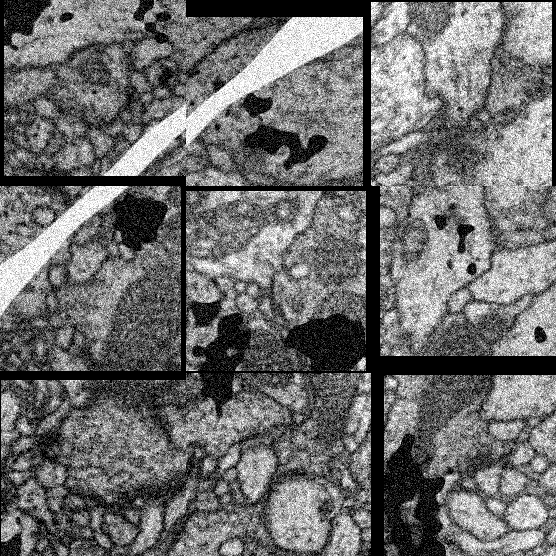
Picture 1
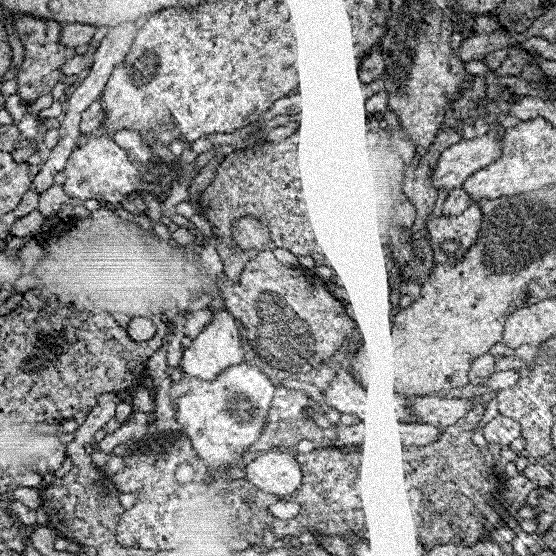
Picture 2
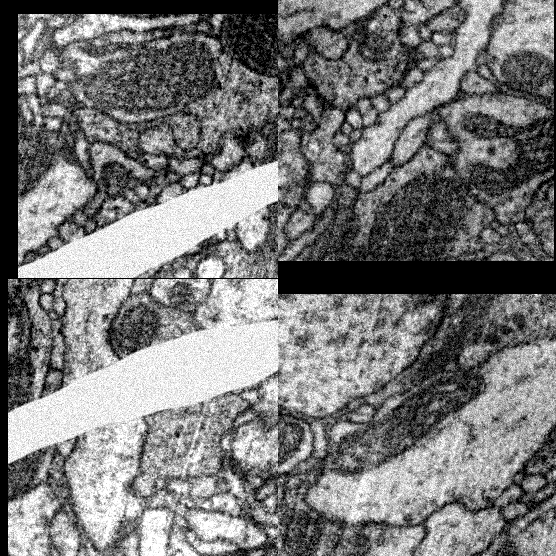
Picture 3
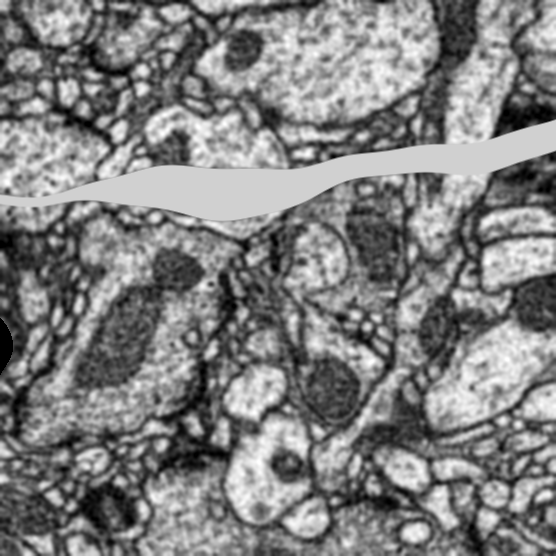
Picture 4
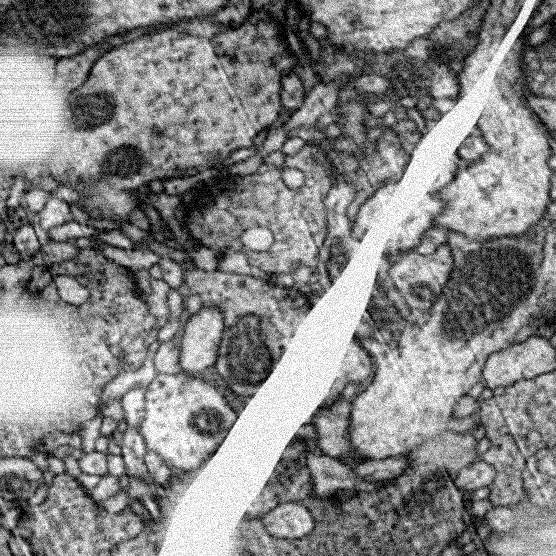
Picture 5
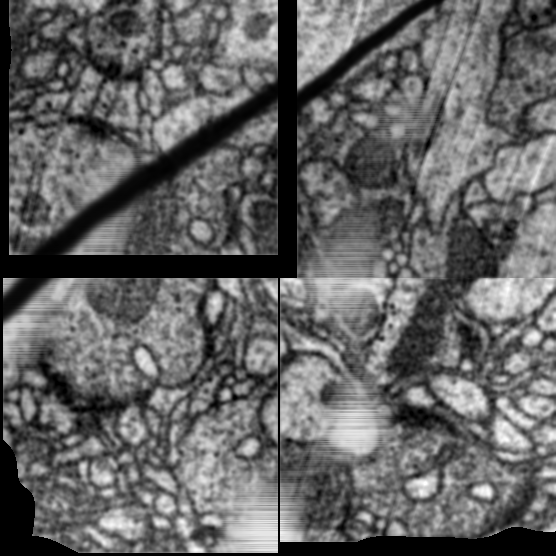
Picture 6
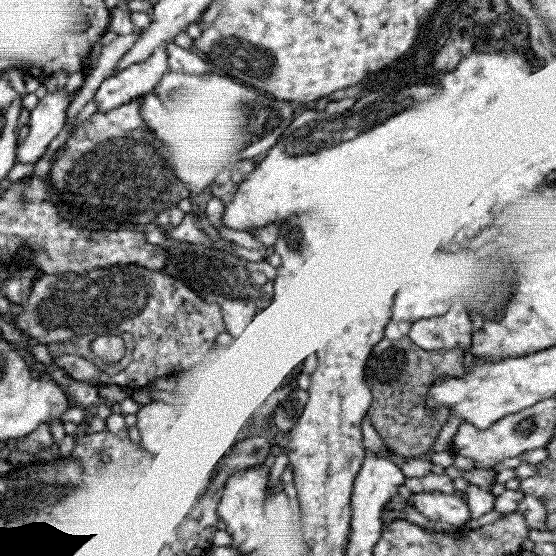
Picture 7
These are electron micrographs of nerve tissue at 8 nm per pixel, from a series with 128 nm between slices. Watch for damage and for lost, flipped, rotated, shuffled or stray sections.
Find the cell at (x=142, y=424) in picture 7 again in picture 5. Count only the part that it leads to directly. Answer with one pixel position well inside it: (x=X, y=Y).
(x=199, y=347)

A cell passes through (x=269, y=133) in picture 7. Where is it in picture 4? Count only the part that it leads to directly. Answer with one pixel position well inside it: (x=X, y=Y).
(x=219, y=149)

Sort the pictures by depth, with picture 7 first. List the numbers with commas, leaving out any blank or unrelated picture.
7, 3, 1, 6, 4, 2, 5

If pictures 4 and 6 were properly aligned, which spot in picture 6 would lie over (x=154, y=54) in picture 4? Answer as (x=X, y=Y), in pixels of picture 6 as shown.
(x=156, y=46)

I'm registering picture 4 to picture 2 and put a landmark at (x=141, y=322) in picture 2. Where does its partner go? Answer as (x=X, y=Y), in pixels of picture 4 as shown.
(x=194, y=337)

